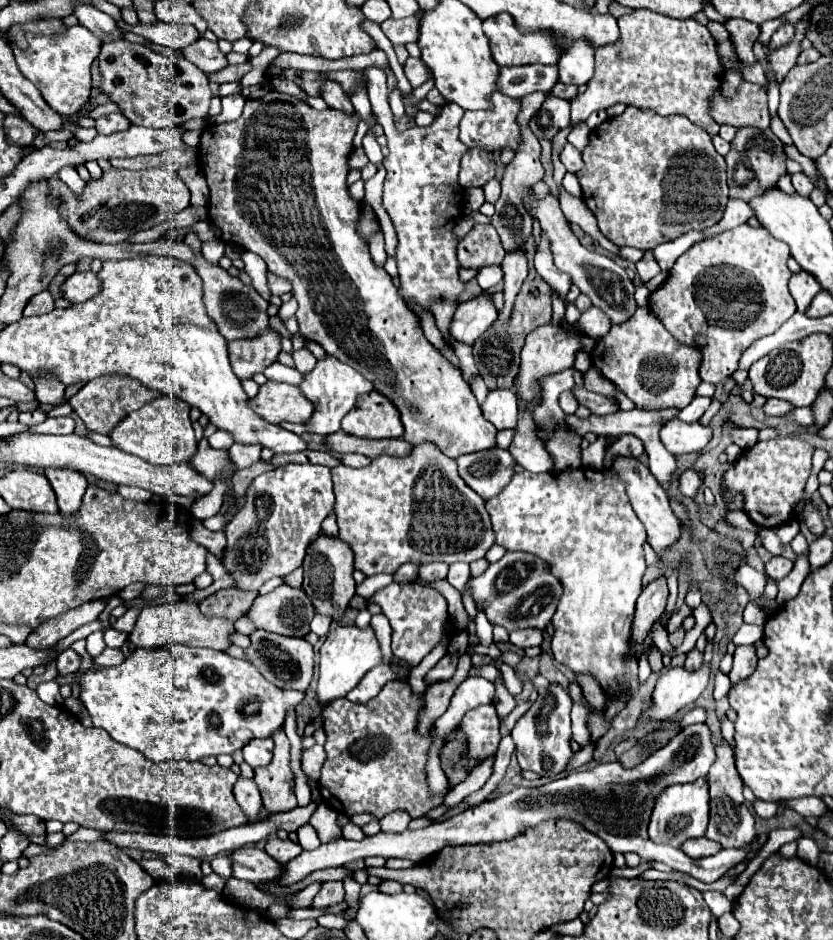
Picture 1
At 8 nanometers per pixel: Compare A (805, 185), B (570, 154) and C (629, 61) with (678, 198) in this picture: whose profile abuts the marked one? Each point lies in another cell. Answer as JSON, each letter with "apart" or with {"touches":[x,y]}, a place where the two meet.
{"A":"apart","B":{"touches":[583,163]},"C":{"touches":[672,114]}}

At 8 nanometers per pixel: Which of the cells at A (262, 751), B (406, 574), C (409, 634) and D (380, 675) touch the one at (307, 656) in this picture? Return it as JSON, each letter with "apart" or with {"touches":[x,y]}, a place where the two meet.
{"A":"apart","B":"apart","C":"apart","D":"apart"}

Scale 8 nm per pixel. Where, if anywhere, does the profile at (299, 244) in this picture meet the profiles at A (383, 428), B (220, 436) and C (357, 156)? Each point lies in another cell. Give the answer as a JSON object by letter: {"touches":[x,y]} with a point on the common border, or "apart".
{"A":{"touches":[395,407]},"B":"apart","C":{"touches":[348,159]}}

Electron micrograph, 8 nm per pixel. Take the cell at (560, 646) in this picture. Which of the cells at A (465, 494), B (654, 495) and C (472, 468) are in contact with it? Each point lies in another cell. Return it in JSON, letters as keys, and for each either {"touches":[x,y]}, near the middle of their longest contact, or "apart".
{"A":{"touches":[490,521]},"B":{"touches":[630,502]},"C":{"touches":[502,489]}}

